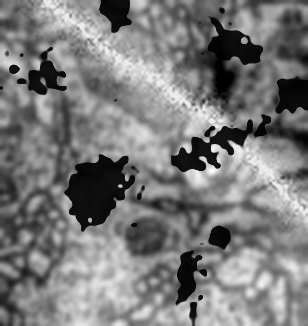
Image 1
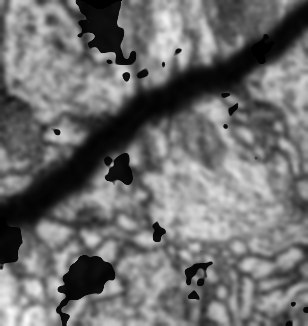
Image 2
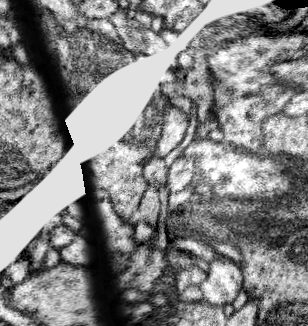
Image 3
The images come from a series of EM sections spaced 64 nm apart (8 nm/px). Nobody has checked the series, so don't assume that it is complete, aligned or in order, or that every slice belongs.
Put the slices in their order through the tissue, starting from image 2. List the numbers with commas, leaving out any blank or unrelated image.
2, 1, 3

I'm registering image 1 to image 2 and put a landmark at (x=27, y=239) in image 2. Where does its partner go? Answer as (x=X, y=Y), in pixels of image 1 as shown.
(x=60, y=55)

